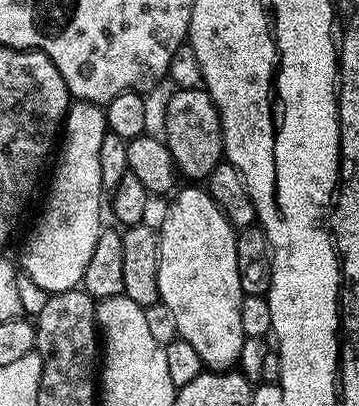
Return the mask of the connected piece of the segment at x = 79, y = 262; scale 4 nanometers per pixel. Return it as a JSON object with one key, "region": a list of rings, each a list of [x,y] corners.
{"region":[[[76,100],[69,105],[68,116],[62,123],[64,151],[52,174],[52,198],[64,202],[72,197],[72,214],[42,215],[36,235],[25,244],[24,255],[18,258],[37,288],[48,294],[77,289],[84,281],[86,264],[90,264],[90,255],[102,229],[100,197],[106,194],[99,164],[105,131],[104,112],[97,103]]]}

